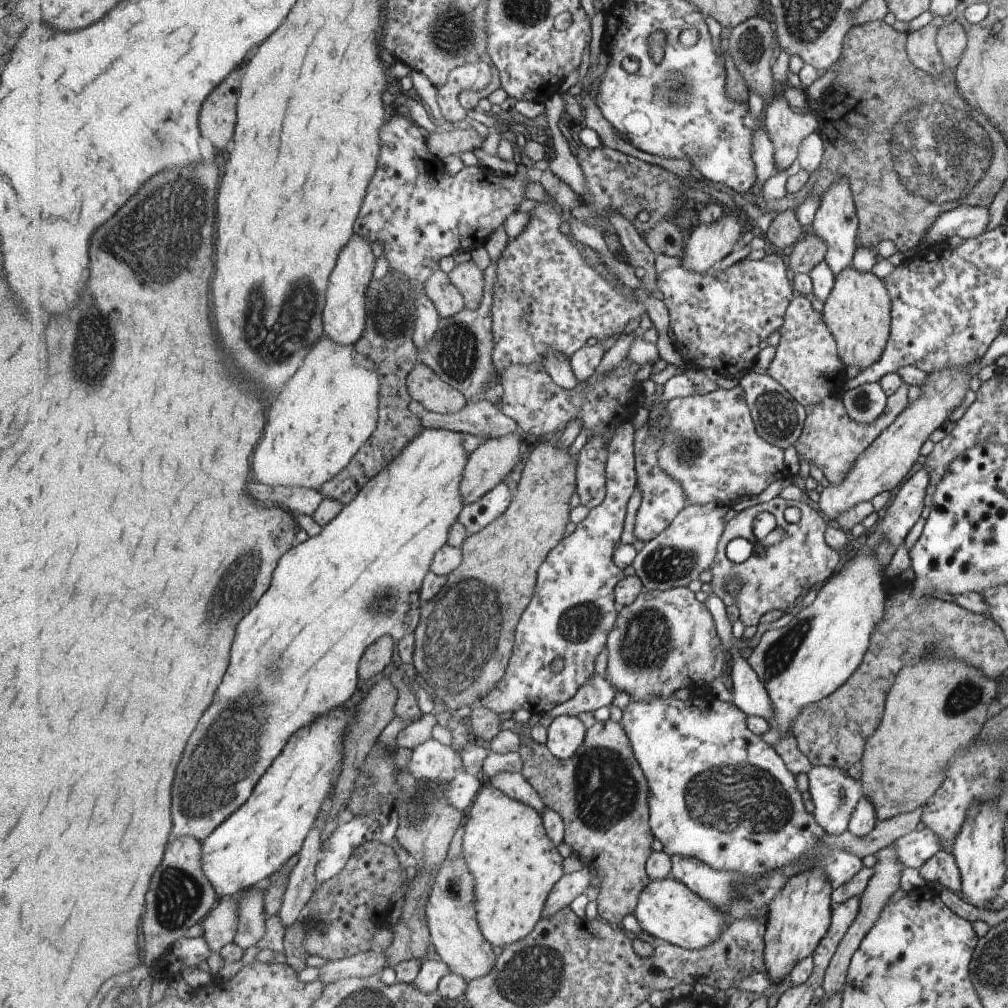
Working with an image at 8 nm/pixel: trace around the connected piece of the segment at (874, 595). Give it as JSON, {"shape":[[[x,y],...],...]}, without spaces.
{"shape":[[[875,551],[869,555],[861,555],[860,552],[857,556],[854,556],[853,559],[849,560],[847,564],[843,567],[838,574],[835,574],[830,580],[828,580],[823,586],[821,586],[816,599],[813,603],[801,610],[795,617],[790,617],[786,620],[785,624],[778,628],[772,629],[765,632],[762,636],[759,644],[756,646],[756,649],[751,652],[748,662],[751,664],[751,667],[757,672],[759,679],[763,682],[767,693],[772,701],[772,708],[774,709],[774,716],[770,726],[773,729],[778,729],[780,736],[780,742],[773,746],[774,750],[782,756],[783,761],[786,763],[786,766],[789,768],[790,772],[793,775],[803,774],[809,775],[813,770],[814,766],[811,763],[811,760],[807,758],[805,754],[799,748],[799,733],[797,730],[793,730],[792,725],[797,718],[803,713],[803,710],[806,707],[814,706],[817,702],[824,700],[826,697],[829,697],[831,694],[834,694],[837,690],[840,690],[850,679],[853,674],[859,669],[859,666],[863,663],[863,660],[866,656],[866,653],[870,650],[871,638],[873,632],[877,629],[877,624],[881,621],[882,615],[885,613],[885,594],[886,588],[883,586],[883,573],[887,566],[880,566],[875,560]]]}

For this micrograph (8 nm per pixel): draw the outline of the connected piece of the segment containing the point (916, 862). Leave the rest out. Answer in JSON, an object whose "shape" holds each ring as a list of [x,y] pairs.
{"shape":[[[925,827],[902,835],[891,844],[896,860],[909,869],[919,869],[939,849],[938,839]]]}

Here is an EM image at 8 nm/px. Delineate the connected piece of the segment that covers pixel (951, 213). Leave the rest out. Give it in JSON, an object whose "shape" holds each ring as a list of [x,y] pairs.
{"shape":[[[962,205],[949,210],[938,218],[923,236],[923,243],[931,243],[940,238],[958,236],[973,239],[984,233],[989,222],[988,208]]]}

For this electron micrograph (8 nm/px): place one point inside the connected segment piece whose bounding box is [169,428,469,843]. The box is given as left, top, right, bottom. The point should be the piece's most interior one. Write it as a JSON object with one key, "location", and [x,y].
{"location":[296,658]}

